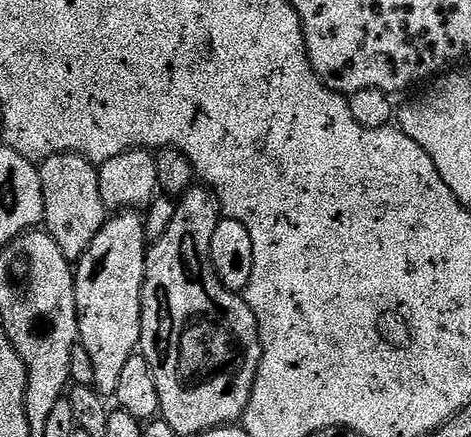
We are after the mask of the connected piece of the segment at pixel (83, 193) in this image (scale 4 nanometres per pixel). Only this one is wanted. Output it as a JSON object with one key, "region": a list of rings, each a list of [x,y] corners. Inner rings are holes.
{"region":[[[53,155],[39,167],[45,198],[44,230],[71,261],[79,260],[95,241],[107,218],[107,208],[99,193],[98,168],[84,155]]]}

